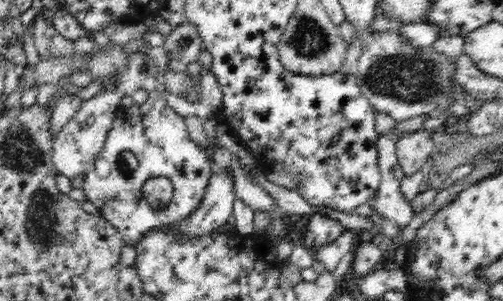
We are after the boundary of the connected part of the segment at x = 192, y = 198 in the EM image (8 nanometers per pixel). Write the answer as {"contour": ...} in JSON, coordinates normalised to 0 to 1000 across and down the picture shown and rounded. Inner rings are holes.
{"contour":[[[304,299],[290,312],[282,339],[235,365],[205,492],[193,515],[185,555],[169,578],[163,625],[169,654],[199,701],[197,714],[233,757],[247,814],[270,821],[296,767],[320,764],[328,748],[364,734],[372,714],[380,714],[380,701],[396,688],[421,585],[421,542],[416,525],[410,502],[376,458],[366,385],[332,346],[322,309]],[[300,588],[320,588],[320,595],[332,588],[344,611],[344,654],[324,698],[306,698],[284,648],[284,615]]]}

